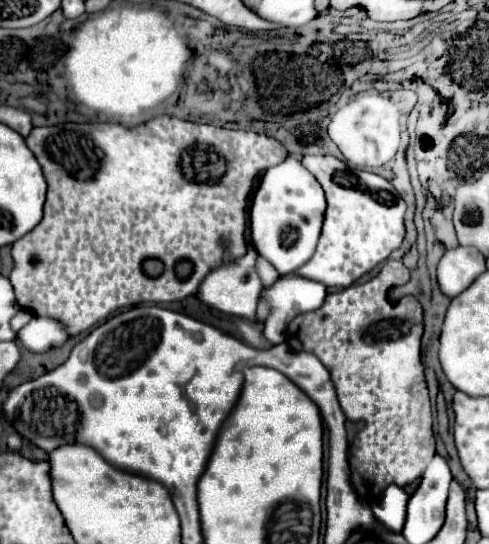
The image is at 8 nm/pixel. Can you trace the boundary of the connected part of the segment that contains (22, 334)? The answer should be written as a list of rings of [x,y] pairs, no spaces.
[[[33,316],[19,332],[17,340],[21,346],[25,346],[29,352],[35,354],[45,354],[53,348],[63,346],[69,340],[69,332],[65,324],[59,324],[53,318],[43,318],[43,316]]]

